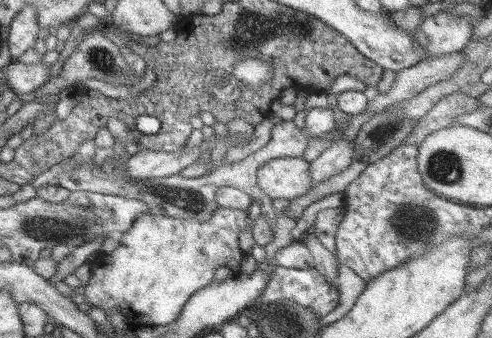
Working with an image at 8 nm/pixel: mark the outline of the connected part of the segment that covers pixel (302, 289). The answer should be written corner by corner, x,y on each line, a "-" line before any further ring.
275,266
257,302
267,307
277,301
291,301
322,318
338,305
337,293
337,288
313,267
300,270

